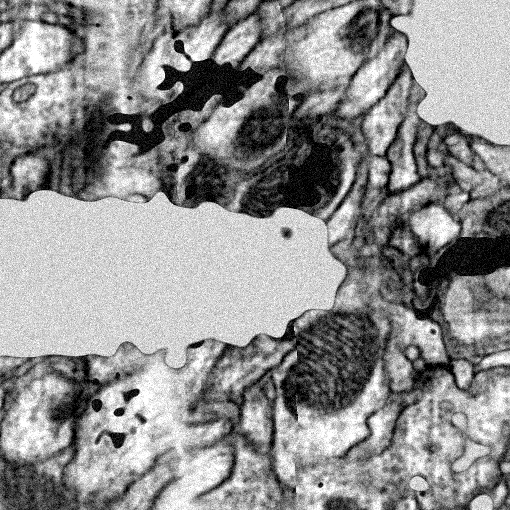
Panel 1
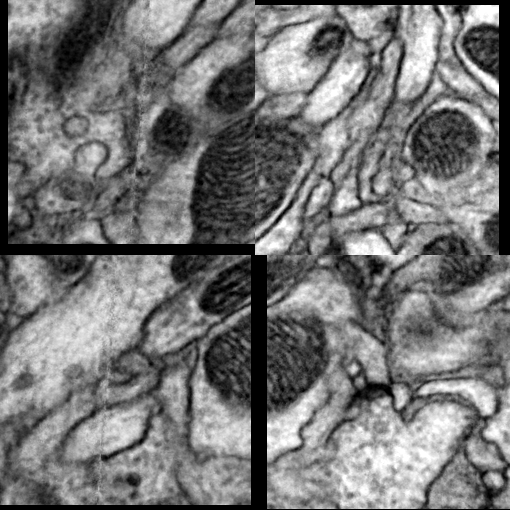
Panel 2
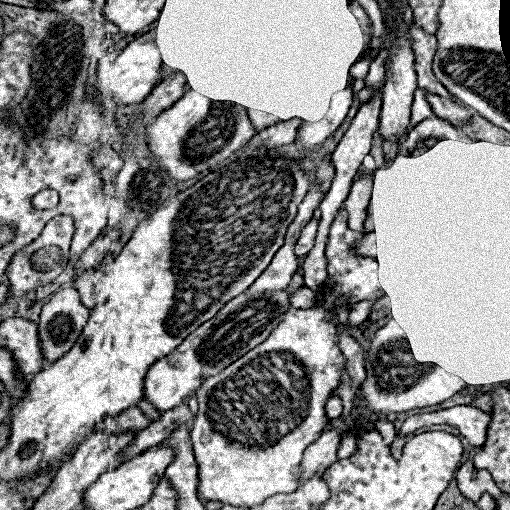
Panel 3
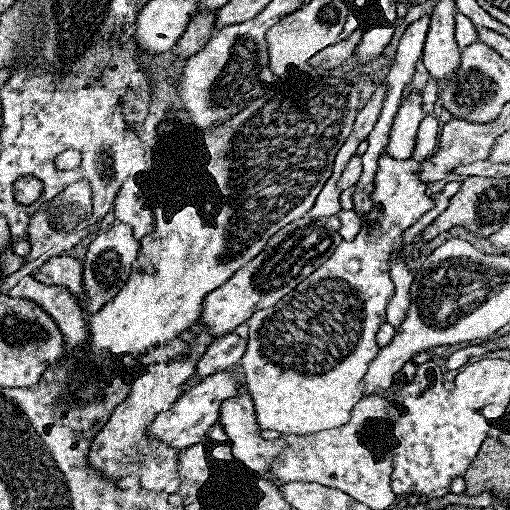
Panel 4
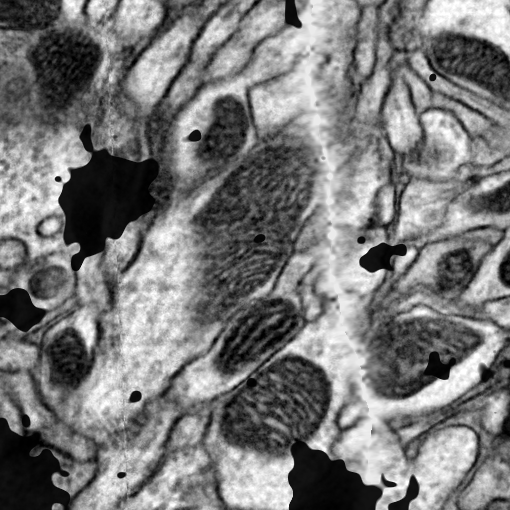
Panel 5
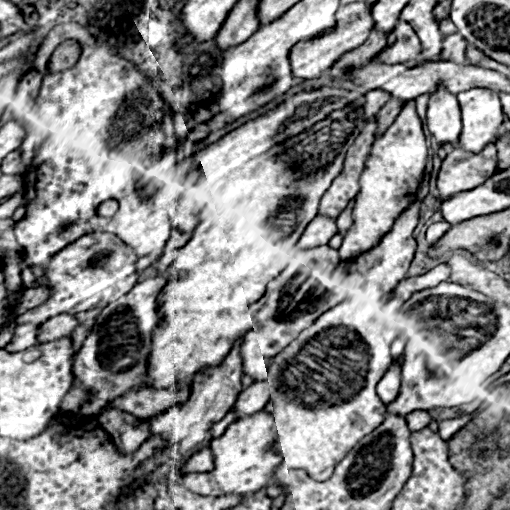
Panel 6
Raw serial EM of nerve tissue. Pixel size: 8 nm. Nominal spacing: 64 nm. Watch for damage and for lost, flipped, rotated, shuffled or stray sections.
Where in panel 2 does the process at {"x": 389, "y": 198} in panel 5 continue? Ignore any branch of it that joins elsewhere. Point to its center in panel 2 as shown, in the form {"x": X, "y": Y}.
{"x": 382, "y": 184}

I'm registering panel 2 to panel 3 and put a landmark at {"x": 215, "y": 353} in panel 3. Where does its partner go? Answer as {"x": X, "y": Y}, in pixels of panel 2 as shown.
{"x": 219, "y": 300}

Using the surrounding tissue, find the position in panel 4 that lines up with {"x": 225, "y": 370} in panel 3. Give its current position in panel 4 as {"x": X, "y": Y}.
{"x": 276, "y": 304}

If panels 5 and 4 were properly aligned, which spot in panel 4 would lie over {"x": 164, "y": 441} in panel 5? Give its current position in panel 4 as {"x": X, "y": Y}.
{"x": 201, "y": 356}

